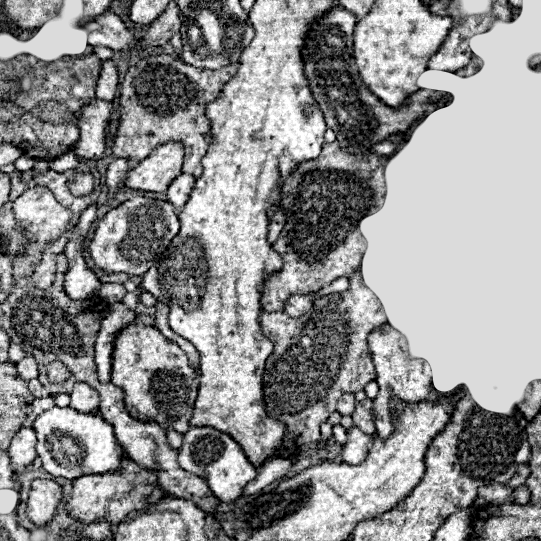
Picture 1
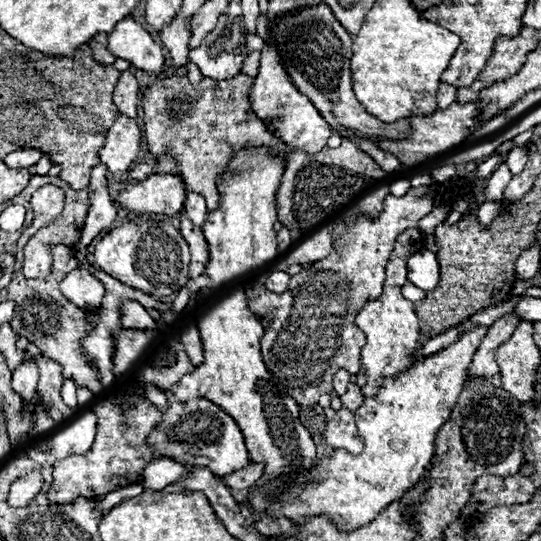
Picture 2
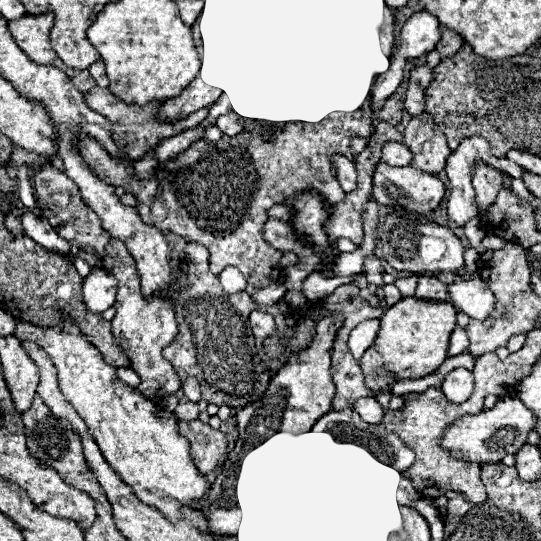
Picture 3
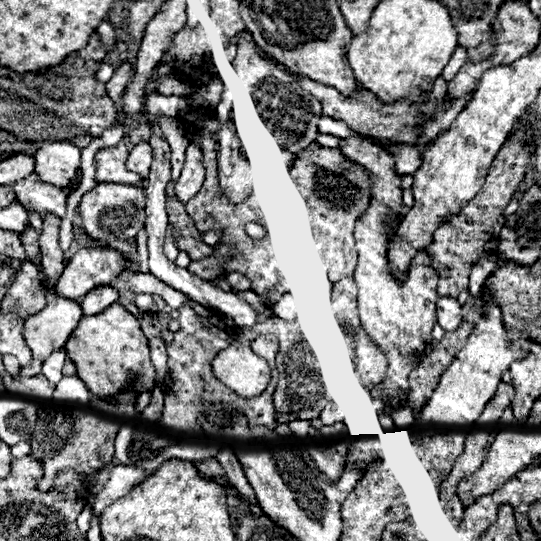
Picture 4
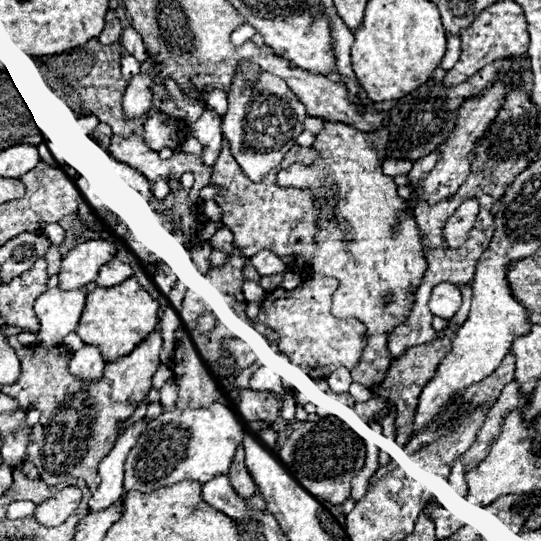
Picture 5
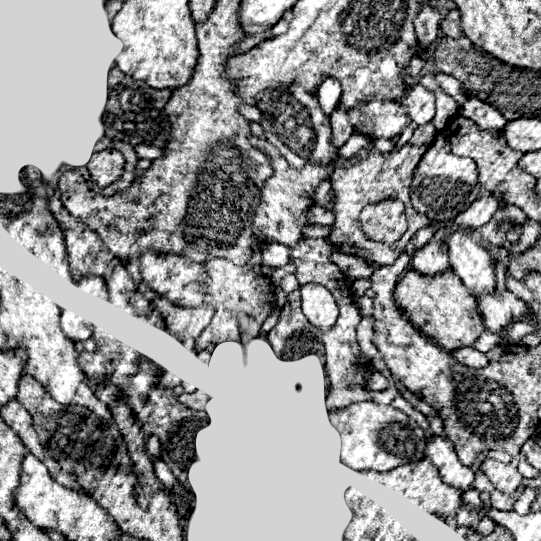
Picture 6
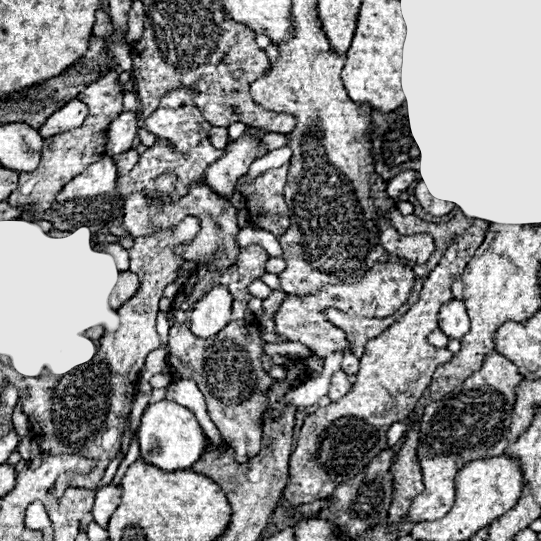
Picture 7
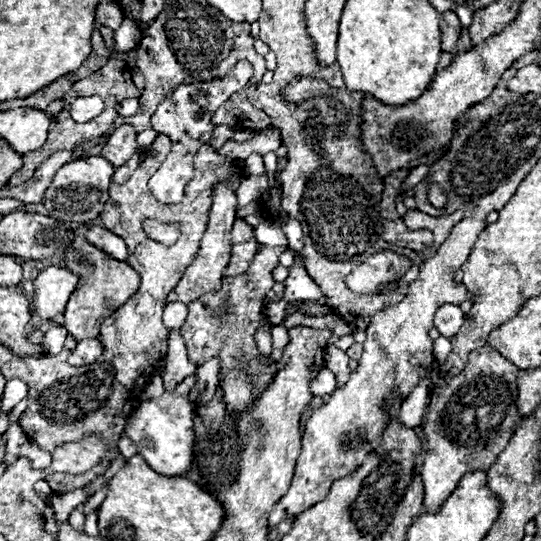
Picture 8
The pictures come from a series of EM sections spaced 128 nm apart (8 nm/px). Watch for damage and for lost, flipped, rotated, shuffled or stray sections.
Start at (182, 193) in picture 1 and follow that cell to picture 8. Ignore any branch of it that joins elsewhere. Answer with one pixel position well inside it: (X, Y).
(223, 134)

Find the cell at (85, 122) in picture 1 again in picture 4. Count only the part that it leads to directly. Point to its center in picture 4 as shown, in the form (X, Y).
(110, 164)

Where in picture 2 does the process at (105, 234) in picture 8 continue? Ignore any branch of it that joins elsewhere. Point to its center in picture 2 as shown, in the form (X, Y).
(136, 316)

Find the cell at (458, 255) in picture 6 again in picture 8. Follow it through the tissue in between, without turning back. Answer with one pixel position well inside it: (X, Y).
(53, 290)

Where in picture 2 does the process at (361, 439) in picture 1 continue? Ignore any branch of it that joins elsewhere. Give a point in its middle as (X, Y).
(342, 433)

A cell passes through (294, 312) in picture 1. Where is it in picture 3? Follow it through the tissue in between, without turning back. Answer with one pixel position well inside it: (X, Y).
(270, 296)

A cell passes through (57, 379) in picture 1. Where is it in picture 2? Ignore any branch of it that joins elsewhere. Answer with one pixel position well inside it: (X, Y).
(118, 456)

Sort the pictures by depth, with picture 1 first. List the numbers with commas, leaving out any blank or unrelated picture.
1, 2, 3, 4, 5, 6, 7, 8

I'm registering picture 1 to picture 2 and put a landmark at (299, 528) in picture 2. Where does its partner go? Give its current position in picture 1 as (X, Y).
(297, 540)

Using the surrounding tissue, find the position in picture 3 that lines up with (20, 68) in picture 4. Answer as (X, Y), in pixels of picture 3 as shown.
(509, 58)

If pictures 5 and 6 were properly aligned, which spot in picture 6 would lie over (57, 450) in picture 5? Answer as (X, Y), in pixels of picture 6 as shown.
(501, 428)

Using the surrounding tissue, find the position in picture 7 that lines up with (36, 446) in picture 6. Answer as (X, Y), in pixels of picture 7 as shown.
(505, 427)

